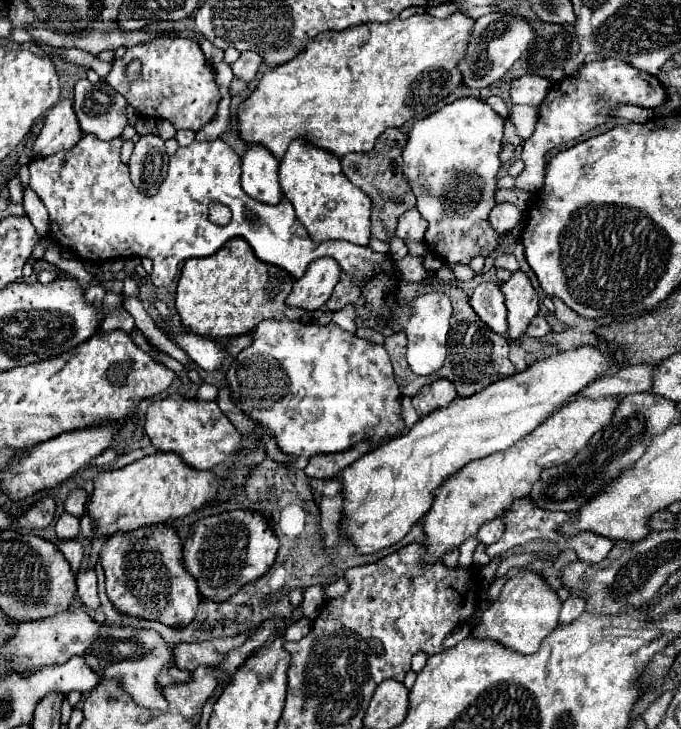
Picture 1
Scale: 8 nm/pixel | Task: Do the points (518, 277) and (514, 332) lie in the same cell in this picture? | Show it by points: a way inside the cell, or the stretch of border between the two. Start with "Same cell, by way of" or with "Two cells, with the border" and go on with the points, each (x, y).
Same cell, by way of (515, 305)

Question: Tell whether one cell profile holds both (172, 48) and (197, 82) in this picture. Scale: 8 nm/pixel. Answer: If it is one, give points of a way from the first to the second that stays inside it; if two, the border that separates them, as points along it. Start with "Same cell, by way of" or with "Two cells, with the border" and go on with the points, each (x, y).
Same cell, by way of (174, 70)

